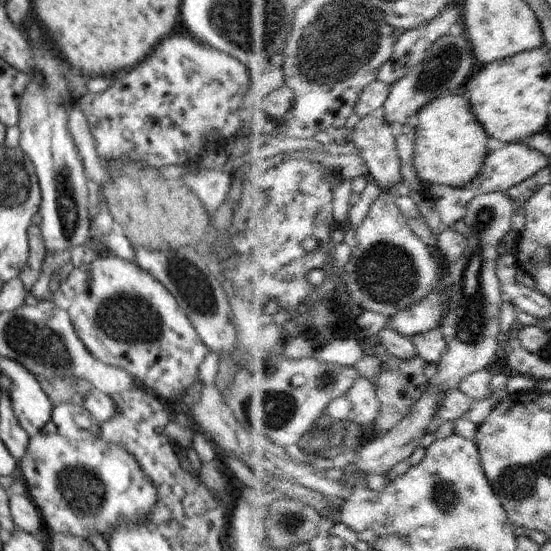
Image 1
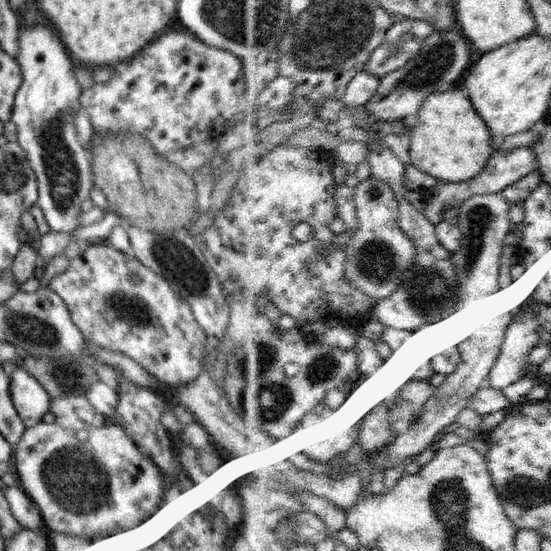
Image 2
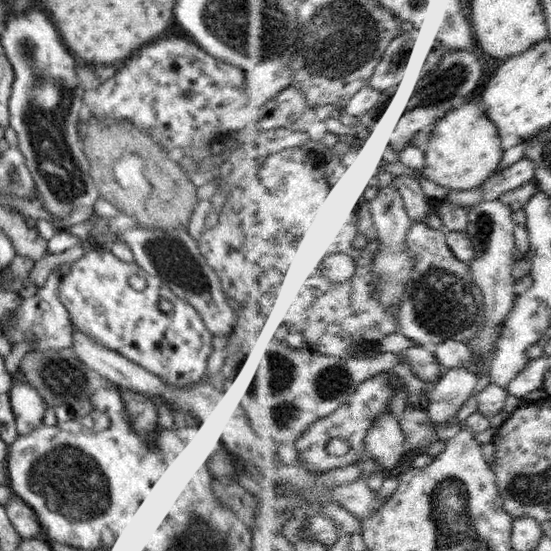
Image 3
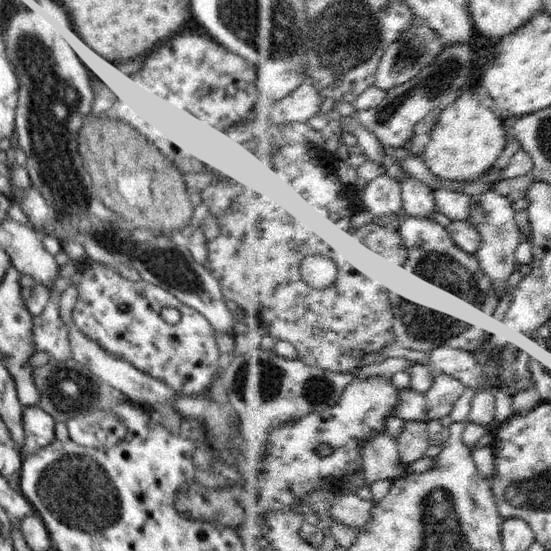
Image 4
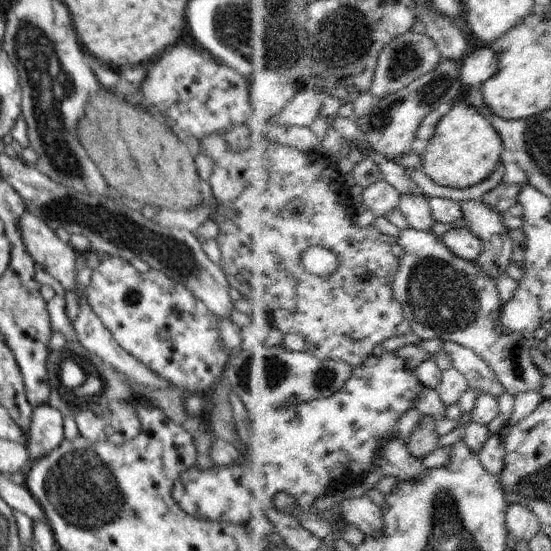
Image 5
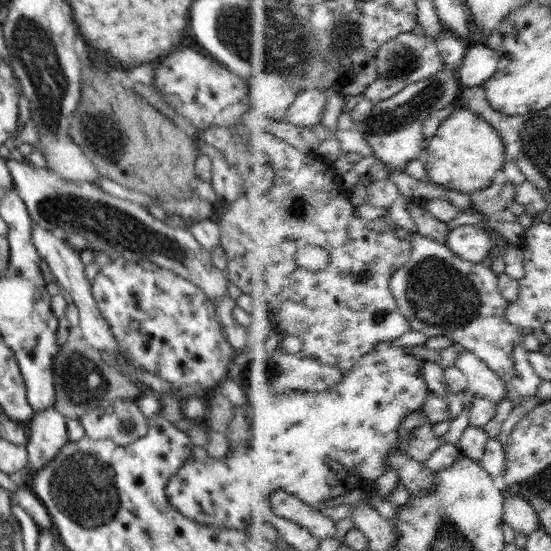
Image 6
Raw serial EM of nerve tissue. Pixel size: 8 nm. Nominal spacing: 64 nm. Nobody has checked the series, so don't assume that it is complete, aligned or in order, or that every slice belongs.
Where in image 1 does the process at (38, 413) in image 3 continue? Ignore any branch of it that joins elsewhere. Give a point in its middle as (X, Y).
(33, 410)

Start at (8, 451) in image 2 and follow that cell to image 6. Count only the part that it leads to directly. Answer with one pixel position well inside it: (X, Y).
(10, 458)

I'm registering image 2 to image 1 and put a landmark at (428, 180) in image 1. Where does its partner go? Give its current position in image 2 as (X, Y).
(423, 173)

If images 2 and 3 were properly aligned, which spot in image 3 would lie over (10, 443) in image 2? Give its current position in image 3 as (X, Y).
(5, 447)

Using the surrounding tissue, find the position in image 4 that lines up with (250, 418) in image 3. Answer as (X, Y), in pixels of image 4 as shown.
(238, 421)

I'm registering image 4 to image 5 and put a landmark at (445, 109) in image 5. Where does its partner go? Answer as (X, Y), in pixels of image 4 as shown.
(451, 101)

